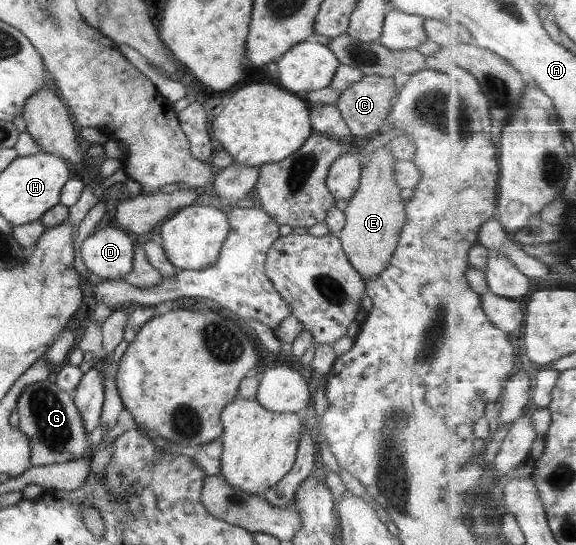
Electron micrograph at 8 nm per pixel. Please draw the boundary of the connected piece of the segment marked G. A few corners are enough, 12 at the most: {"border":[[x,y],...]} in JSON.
{"border":[[25,387],[18,428],[31,467],[85,457],[90,444],[73,394]]}

